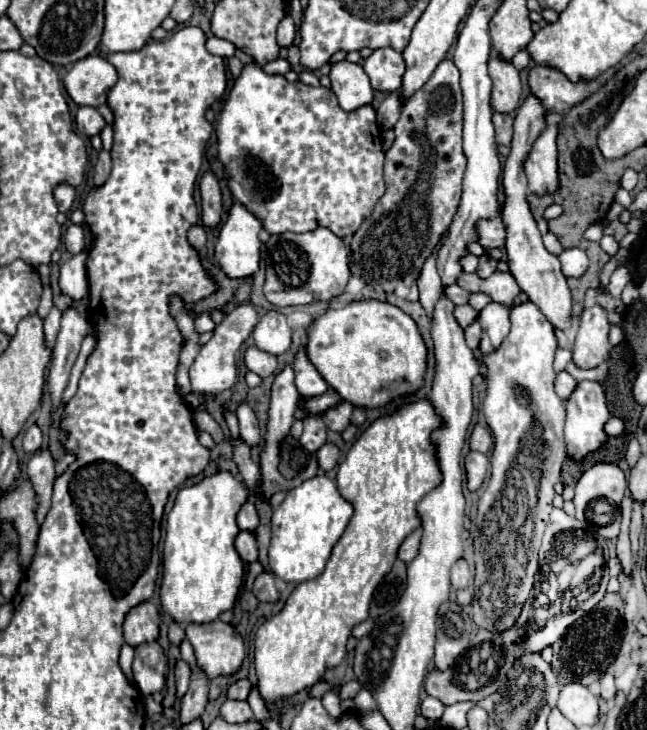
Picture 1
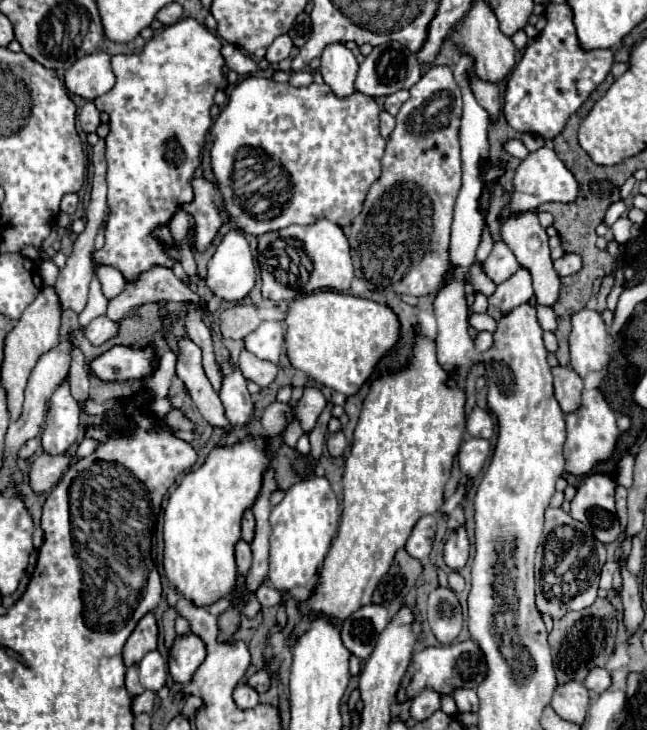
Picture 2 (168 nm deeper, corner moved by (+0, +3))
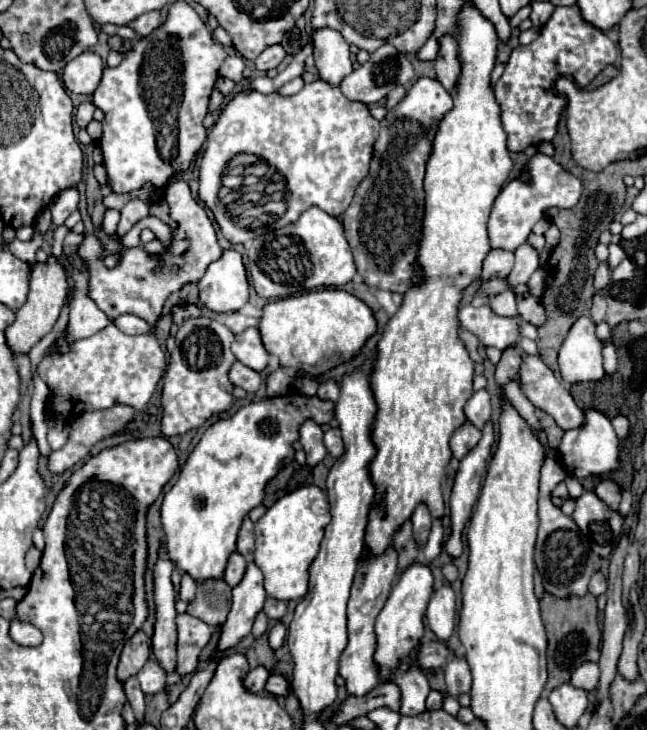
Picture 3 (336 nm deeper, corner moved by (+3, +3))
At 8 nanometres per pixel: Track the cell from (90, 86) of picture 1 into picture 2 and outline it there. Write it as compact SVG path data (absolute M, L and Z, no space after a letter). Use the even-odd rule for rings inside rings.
M91 53L75 61L65 73L65 87L83 99L97 99L115 85L115 73L107 53Z

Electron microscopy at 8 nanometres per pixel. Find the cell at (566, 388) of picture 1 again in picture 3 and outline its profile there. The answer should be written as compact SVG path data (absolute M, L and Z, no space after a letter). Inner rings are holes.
M524 355L518 371L520 389L530 403L554 417L562 431L576 429L584 423L582 409L574 403L568 387L536 355Z

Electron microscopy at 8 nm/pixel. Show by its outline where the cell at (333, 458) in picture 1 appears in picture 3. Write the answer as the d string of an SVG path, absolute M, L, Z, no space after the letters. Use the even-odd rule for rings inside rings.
M330 429L324 433L324 445L332 457L340 457L344 453L344 443L338 429Z

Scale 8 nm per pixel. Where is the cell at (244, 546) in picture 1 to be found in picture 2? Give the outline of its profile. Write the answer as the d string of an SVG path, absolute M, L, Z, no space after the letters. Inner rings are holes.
M239 541L235 545L235 559L237 559L237 569L241 575L247 575L251 569L251 547L247 541Z

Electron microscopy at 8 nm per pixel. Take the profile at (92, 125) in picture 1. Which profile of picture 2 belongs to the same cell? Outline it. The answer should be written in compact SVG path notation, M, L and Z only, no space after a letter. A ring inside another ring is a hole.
M87 101L83 105L83 109L79 111L79 121L81 121L81 129L85 133L95 133L95 129L99 127L99 111L93 101Z

